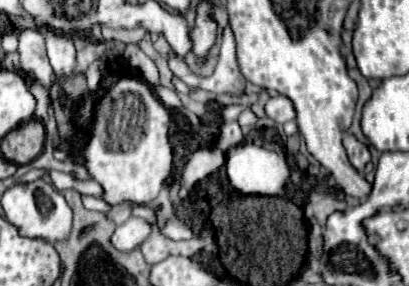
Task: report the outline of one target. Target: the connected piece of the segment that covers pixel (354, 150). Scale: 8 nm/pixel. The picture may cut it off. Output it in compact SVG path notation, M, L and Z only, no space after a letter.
M347 132L347 134L345 134L345 140L343 140L343 146L345 146L345 150L347 150L349 162L351 162L359 172L363 172L365 164L371 160L371 152L369 152L367 144L359 142L351 132Z

